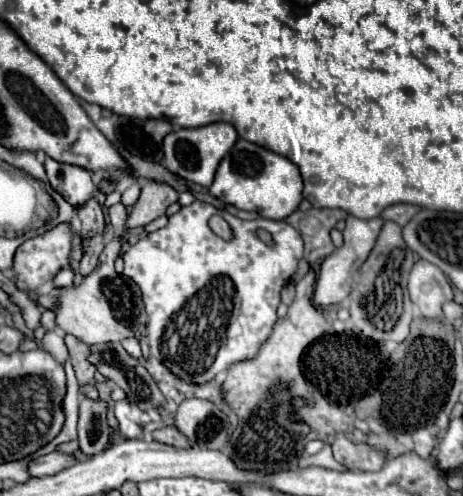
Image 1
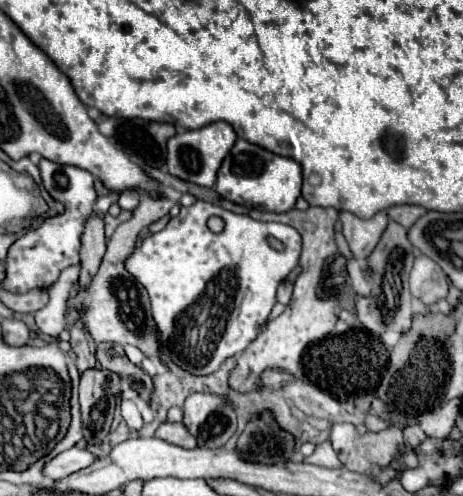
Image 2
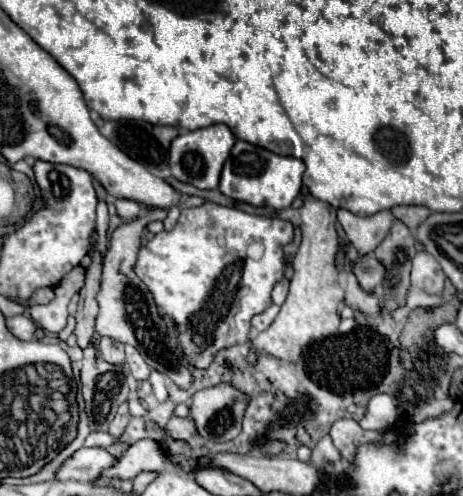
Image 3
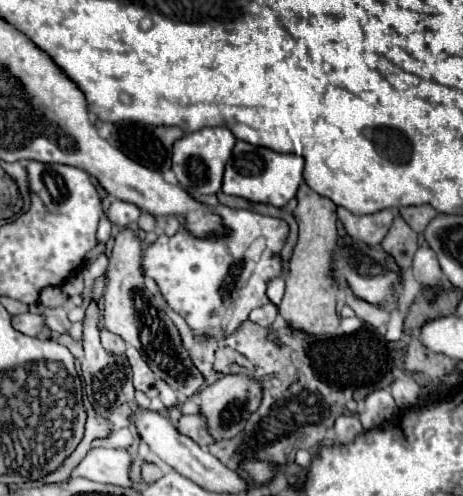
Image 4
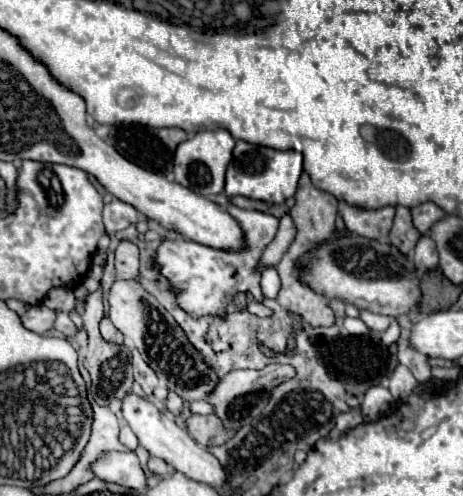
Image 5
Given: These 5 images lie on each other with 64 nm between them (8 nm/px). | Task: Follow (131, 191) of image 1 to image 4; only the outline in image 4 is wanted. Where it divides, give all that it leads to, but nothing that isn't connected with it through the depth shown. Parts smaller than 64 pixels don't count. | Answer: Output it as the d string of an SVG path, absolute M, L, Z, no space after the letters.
M114 200L112 206L108 208L108 218L112 224L124 228L130 226L132 222L136 222L140 216L140 208L136 208L134 204L128 204L124 200Z

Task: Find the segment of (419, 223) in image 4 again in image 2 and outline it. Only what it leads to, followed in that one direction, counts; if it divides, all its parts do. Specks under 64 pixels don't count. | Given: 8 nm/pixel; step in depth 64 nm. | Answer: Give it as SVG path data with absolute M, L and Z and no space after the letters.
M392 206L388 210L388 218L396 220L404 228L410 228L426 210L422 206Z

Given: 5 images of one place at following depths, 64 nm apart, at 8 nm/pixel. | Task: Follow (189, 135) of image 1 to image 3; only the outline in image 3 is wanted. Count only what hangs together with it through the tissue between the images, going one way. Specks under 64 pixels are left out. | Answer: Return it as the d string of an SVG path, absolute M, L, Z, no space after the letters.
M214 124L214 126L192 130L192 132L186 132L178 138L174 138L170 144L170 158L168 158L172 176L180 182L188 182L202 190L216 188L218 180L220 180L222 164L228 158L234 142L236 142L236 138L226 124Z

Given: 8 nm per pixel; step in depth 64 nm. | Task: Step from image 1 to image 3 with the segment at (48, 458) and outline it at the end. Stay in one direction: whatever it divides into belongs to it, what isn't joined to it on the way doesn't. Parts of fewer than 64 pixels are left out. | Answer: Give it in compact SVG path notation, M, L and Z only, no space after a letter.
M80 448L56 472L56 480L94 480L102 468L114 462L106 450L100 448Z

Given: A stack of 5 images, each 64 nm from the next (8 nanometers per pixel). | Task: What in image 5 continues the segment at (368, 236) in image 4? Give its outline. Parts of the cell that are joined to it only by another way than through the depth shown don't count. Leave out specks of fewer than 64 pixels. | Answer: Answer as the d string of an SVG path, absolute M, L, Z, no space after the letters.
M340 202L338 212L350 232L368 240L380 240L382 234L388 234L394 220L394 206L386 206L380 210L360 210L348 206L346 202Z

